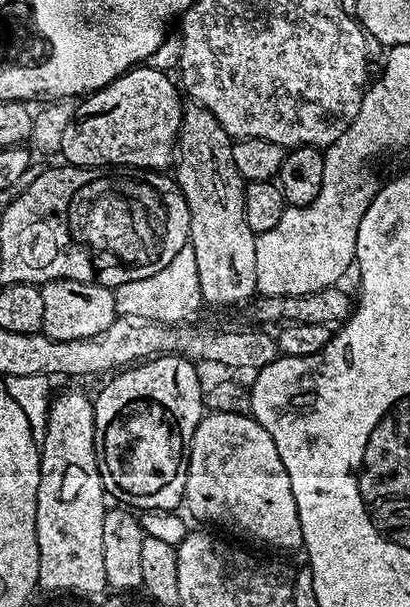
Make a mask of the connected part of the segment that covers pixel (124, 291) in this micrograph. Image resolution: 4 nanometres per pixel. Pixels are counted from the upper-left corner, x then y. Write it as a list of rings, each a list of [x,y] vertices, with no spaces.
[[[190,245],[181,248],[177,256],[161,272],[145,276],[145,280],[129,280],[129,284],[114,287],[116,315],[124,314],[134,318],[144,318],[146,322],[166,322],[183,324],[204,305],[201,296],[201,280],[197,277],[197,256]]]

